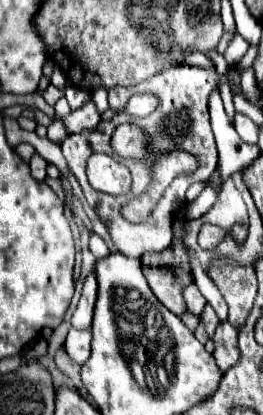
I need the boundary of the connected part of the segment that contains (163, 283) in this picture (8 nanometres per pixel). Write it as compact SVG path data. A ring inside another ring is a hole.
M176 217L172 225L172 244L164 250L164 252L156 252L156 254L144 254L142 258L142 270L144 276L154 292L154 296L176 316L184 314L184 300L182 300L182 290L184 286L194 282L192 276L192 266L188 260L188 252L186 252L186 244L184 244L184 236L186 236L185 228L186 219Z

